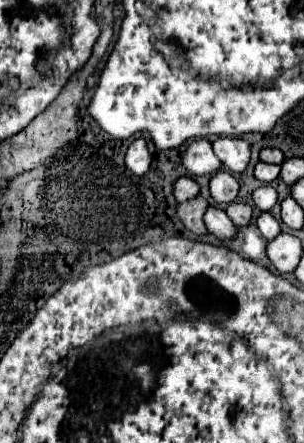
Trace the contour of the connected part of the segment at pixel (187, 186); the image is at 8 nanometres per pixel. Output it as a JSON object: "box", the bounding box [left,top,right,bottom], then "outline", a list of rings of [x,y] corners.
{"box":[174,177,200,203],"outline":[[[180,177],[176,183],[174,183],[174,195],[176,195],[176,201],[182,203],[182,201],[188,201],[188,199],[194,199],[200,195],[200,185],[190,179],[190,177]]]}

